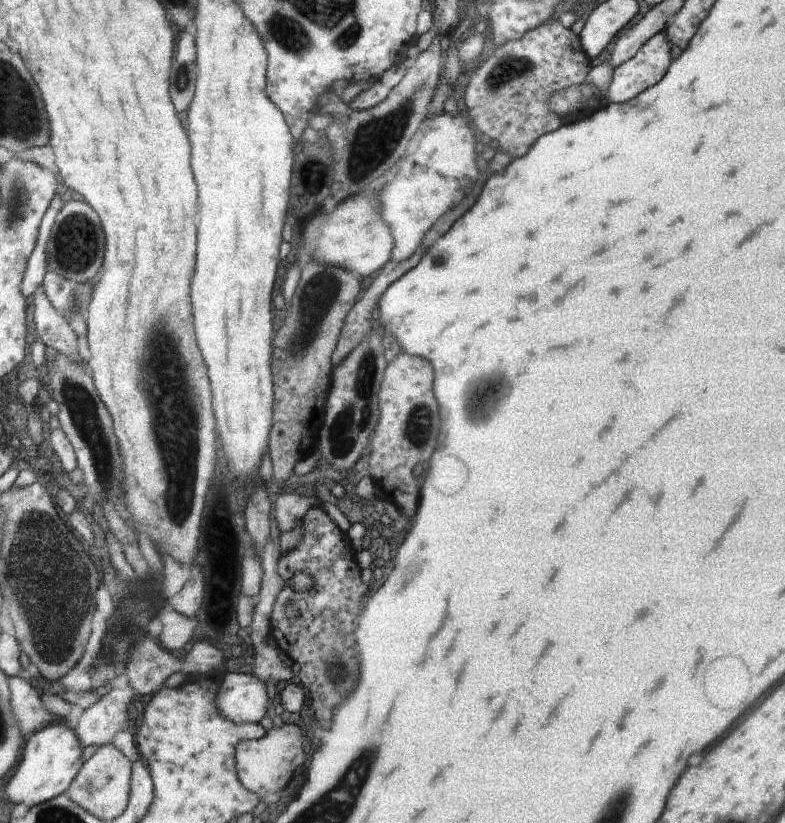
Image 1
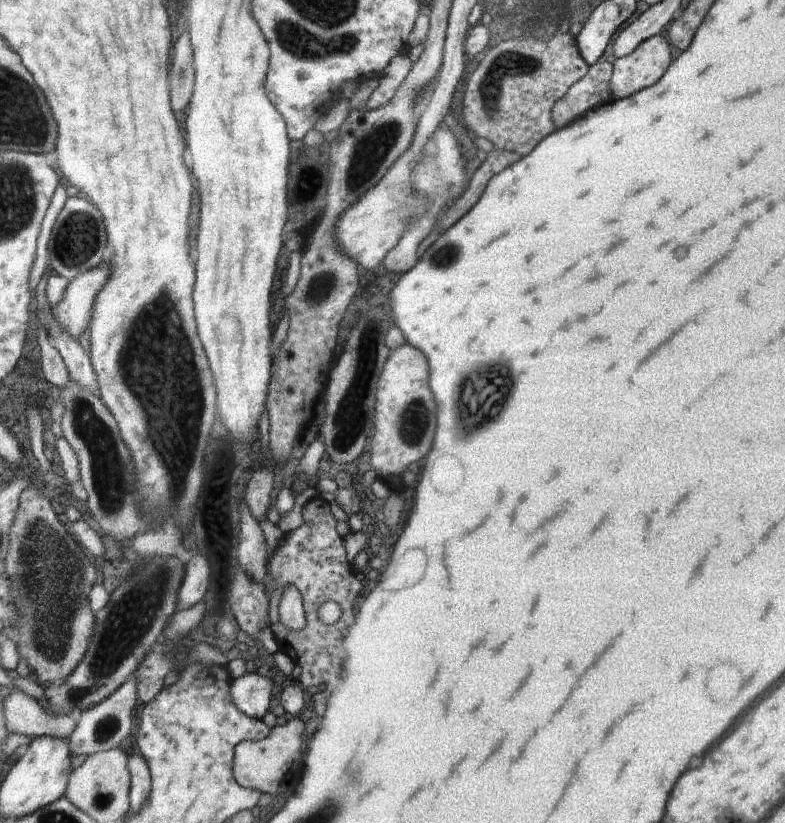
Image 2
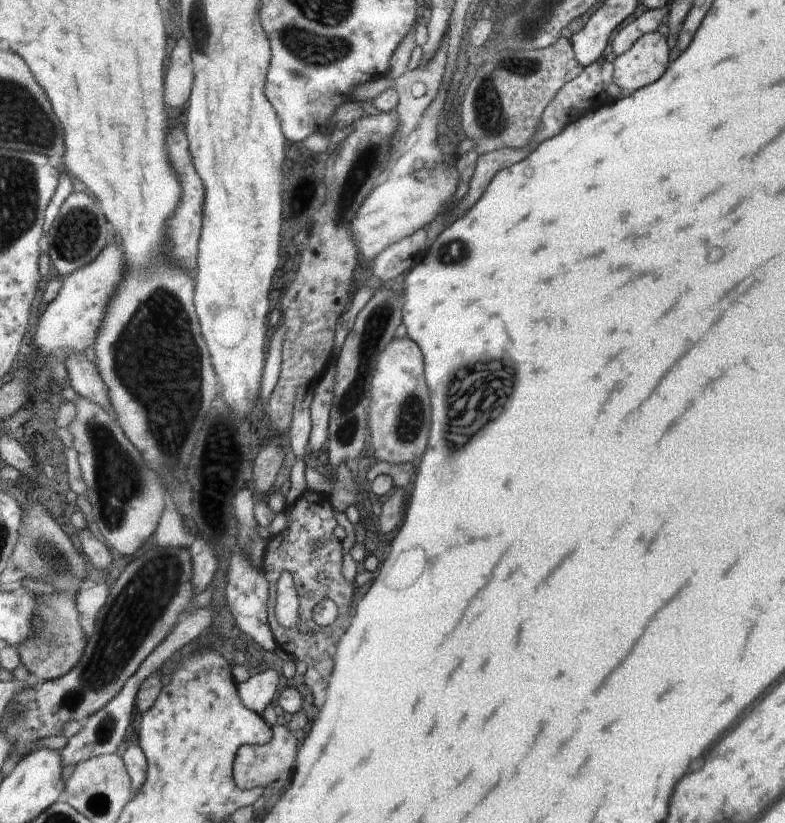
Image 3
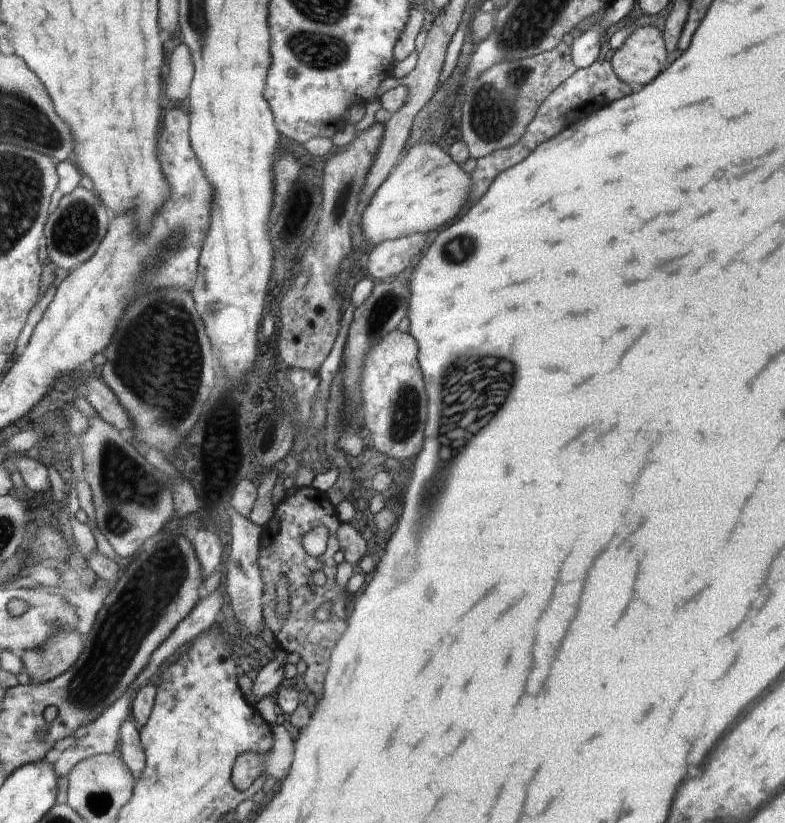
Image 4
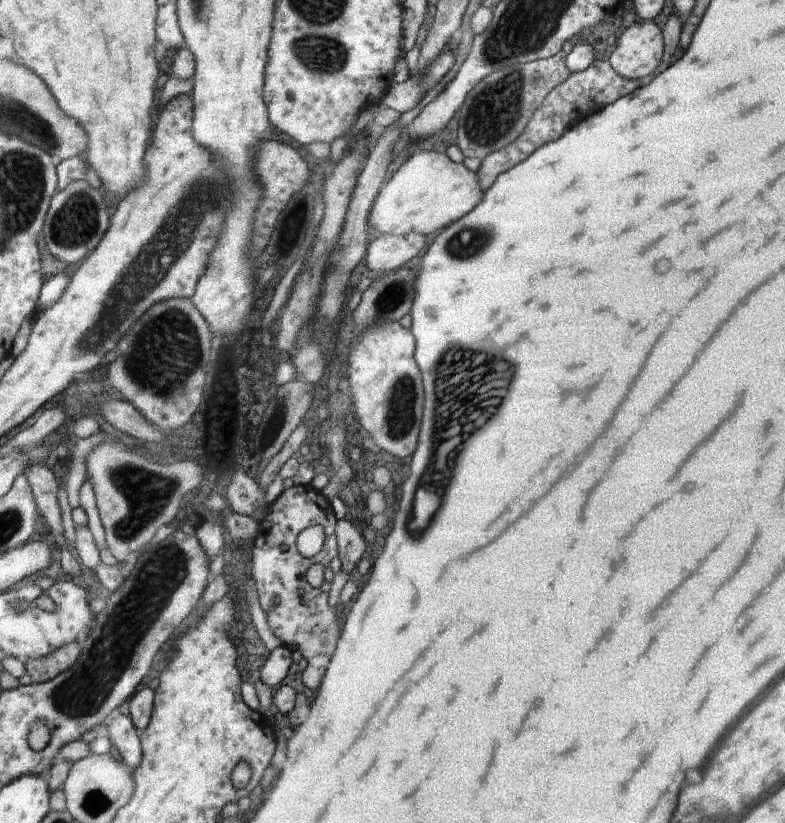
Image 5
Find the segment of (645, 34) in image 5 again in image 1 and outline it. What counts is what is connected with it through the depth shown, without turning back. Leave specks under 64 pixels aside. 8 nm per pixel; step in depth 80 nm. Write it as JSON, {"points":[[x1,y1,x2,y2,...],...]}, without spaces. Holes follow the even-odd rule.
{"points":[[664,32,647,40,630,60,612,69,607,102,623,103,658,84,672,64,670,42]]}

